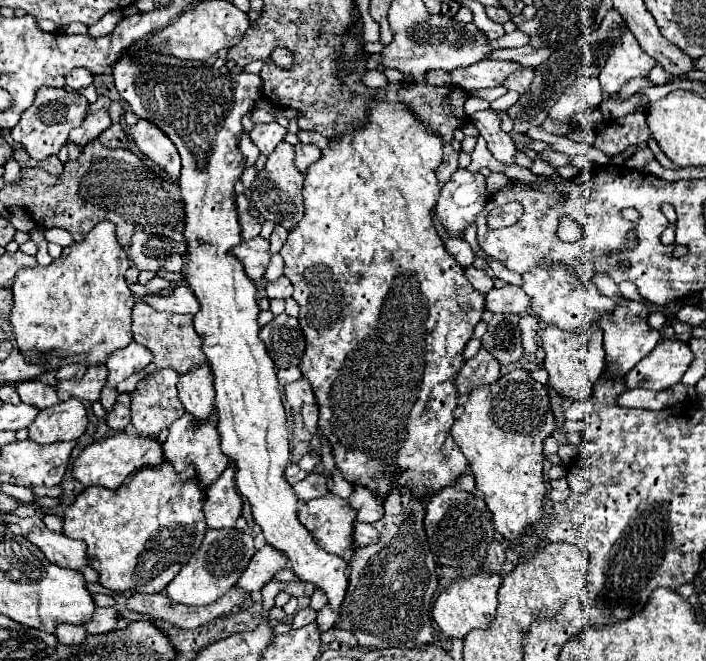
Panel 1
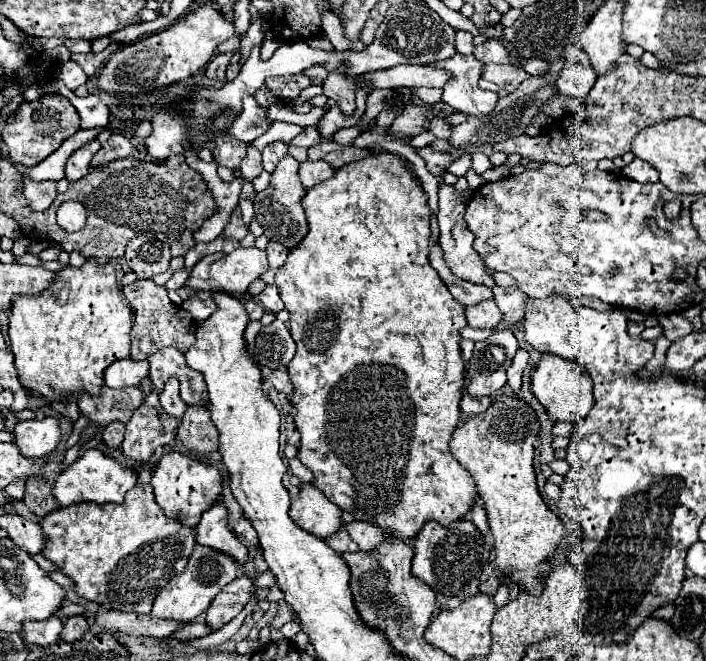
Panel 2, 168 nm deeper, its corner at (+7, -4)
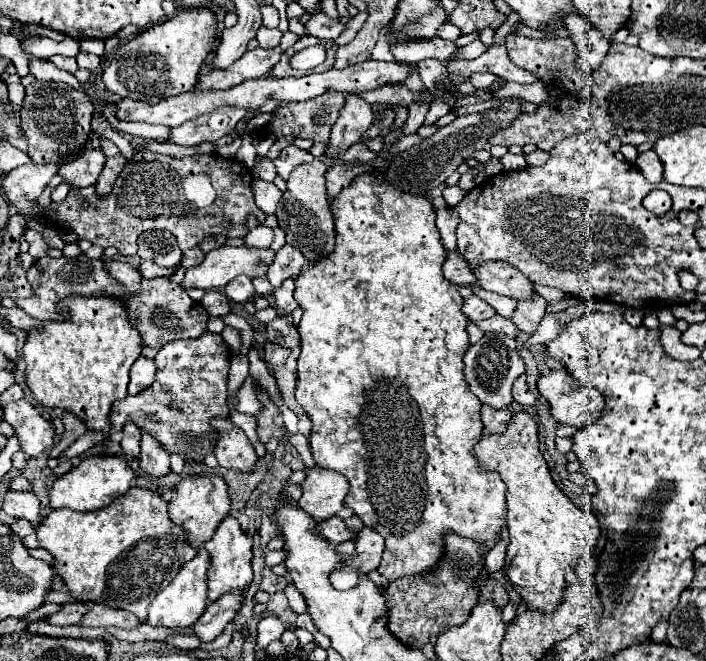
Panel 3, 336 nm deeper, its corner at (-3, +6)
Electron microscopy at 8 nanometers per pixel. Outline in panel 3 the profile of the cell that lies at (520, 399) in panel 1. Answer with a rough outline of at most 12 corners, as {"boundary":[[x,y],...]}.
{"boundary":[[526,410],[472,448],[508,488],[508,580],[554,612],[600,526],[554,484]]}

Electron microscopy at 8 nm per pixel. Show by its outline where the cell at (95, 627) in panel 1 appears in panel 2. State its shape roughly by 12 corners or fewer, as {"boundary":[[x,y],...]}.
{"boundary":[[84,616],[64,618],[62,640],[76,642],[88,630]]}

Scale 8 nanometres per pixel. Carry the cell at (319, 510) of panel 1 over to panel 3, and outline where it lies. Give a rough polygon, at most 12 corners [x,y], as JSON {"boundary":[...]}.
{"boundary":[[306,470],[298,506],[318,522],[344,508],[344,476]]}

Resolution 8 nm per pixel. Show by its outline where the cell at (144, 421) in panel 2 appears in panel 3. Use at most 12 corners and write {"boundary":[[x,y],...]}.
{"boundary":[[142,430],[140,468],[152,476],[170,472],[166,448]]}

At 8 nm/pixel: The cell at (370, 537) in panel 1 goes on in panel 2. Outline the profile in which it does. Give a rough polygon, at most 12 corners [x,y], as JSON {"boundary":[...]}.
{"boundary":[[344,528],[324,538],[338,554],[358,552]]}

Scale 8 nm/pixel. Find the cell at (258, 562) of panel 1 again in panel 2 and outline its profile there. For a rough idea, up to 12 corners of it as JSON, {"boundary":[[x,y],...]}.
{"boundary":[[232,580],[206,610],[218,630],[246,606],[254,580]]}

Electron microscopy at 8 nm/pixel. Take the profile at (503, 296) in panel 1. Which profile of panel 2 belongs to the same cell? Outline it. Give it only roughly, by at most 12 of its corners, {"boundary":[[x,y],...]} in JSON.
{"boundary":[[494,300],[464,310],[468,326],[496,328],[500,310]]}

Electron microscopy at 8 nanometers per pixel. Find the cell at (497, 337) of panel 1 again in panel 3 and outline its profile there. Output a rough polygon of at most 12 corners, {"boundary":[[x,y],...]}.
{"boundary":[[486,332],[464,374],[482,404],[506,408],[524,372],[516,338]]}

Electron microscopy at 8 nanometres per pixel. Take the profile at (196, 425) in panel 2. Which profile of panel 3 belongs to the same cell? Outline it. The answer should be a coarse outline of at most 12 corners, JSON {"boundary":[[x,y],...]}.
{"boundary":[[212,420],[220,466],[250,472],[258,456],[232,420]]}

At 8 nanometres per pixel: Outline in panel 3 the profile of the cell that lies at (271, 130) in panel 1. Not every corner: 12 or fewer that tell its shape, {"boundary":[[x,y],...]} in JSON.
{"boundary":[[286,146],[274,160],[278,176],[286,180],[292,168],[312,160],[310,152]]}

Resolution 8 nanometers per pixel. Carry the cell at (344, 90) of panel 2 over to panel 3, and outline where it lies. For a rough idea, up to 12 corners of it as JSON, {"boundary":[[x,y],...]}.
{"boundary":[[358,94],[346,104],[332,126],[326,156],[354,142],[374,120],[372,106]]}

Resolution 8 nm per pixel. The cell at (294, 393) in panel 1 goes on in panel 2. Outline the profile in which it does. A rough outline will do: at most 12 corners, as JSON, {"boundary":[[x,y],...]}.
{"boundary":[[274,370],[270,382],[286,396],[292,394],[292,384],[286,372]]}

